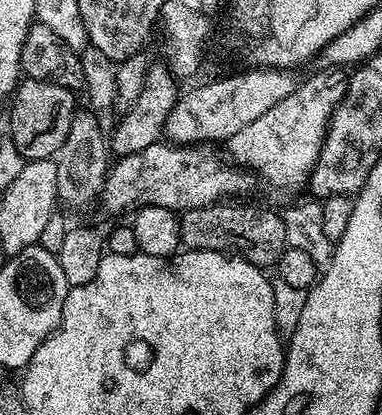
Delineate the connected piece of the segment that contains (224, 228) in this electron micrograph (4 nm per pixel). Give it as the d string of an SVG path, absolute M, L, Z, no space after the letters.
M215 203L185 210L178 218L181 244L186 249L229 251L263 271L269 270L269 265L270 268L277 266L282 253L288 248L281 212L273 213L262 205L238 204L242 203Z

